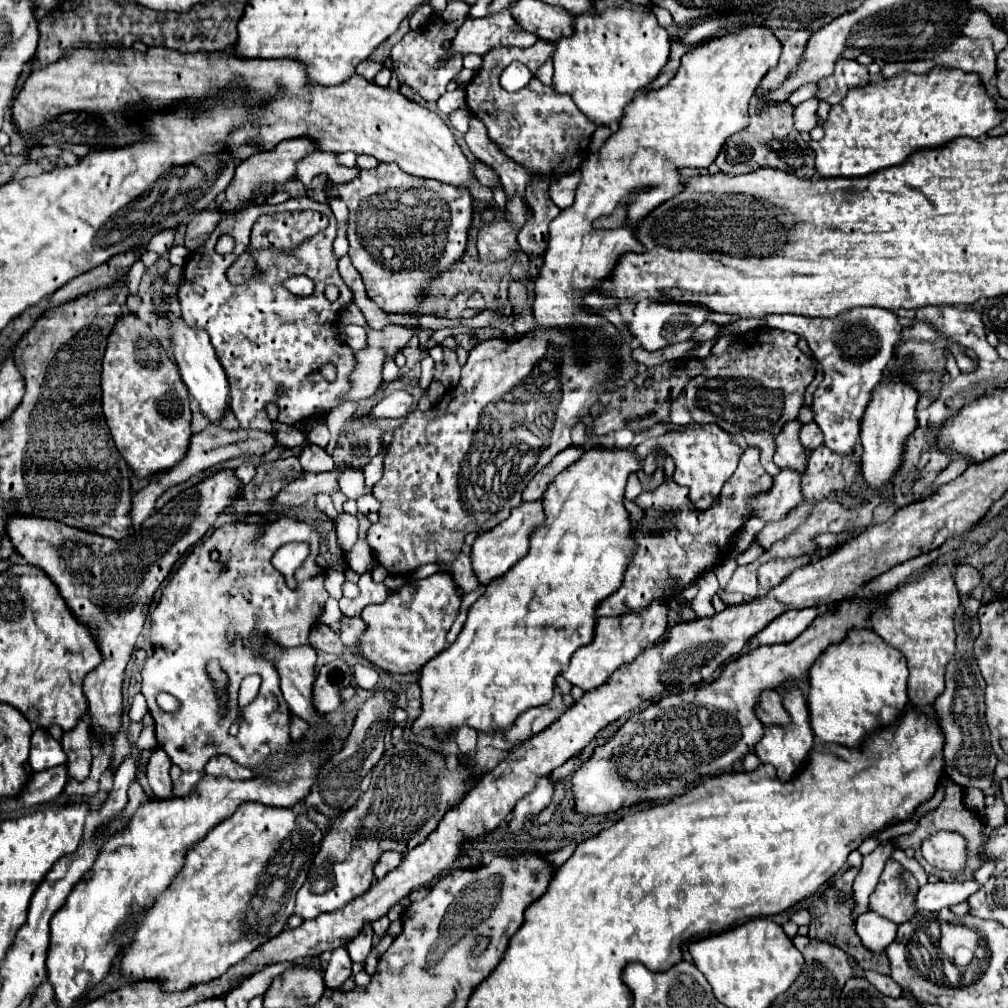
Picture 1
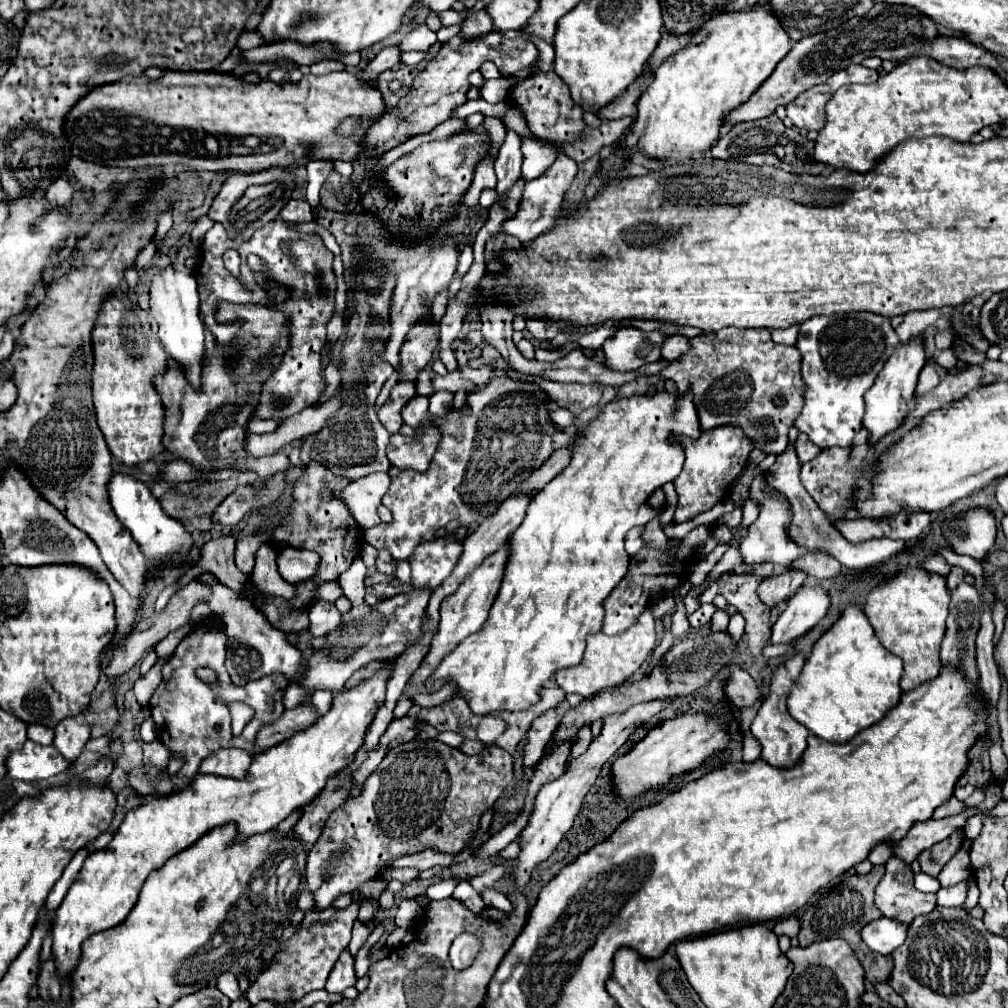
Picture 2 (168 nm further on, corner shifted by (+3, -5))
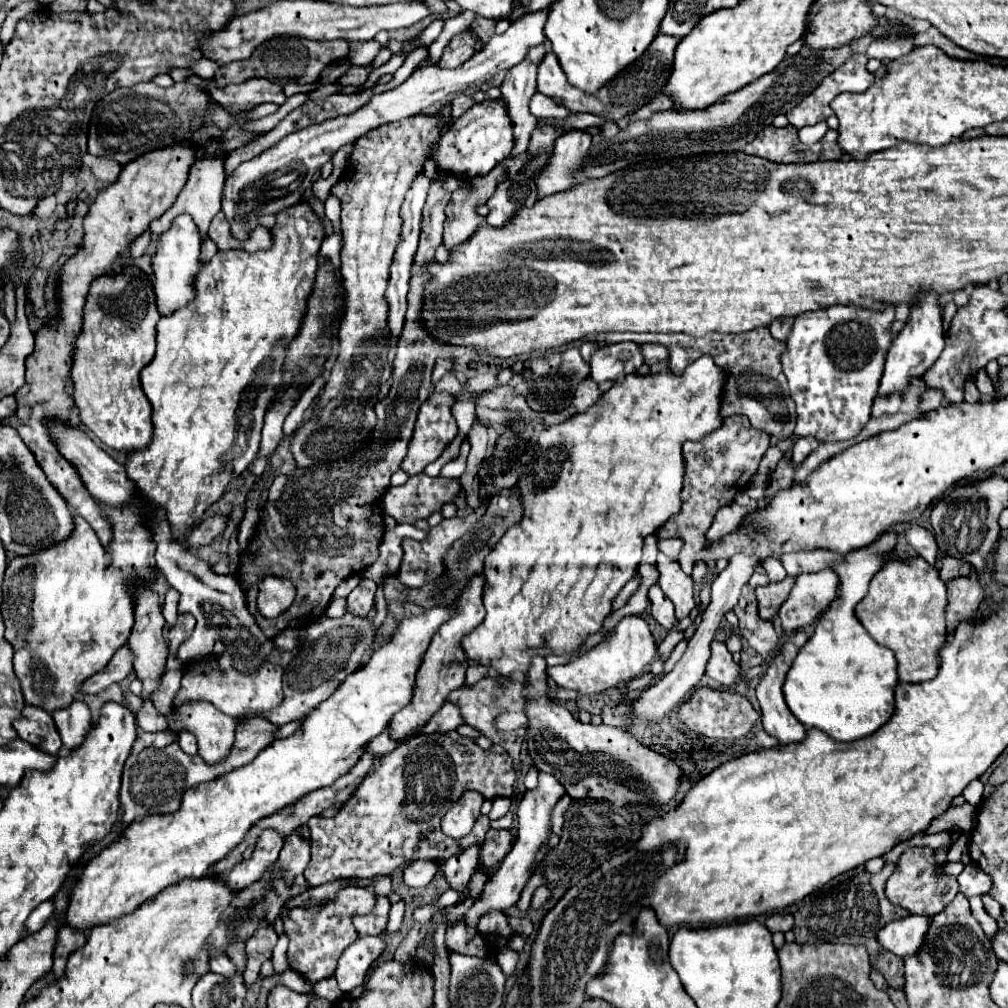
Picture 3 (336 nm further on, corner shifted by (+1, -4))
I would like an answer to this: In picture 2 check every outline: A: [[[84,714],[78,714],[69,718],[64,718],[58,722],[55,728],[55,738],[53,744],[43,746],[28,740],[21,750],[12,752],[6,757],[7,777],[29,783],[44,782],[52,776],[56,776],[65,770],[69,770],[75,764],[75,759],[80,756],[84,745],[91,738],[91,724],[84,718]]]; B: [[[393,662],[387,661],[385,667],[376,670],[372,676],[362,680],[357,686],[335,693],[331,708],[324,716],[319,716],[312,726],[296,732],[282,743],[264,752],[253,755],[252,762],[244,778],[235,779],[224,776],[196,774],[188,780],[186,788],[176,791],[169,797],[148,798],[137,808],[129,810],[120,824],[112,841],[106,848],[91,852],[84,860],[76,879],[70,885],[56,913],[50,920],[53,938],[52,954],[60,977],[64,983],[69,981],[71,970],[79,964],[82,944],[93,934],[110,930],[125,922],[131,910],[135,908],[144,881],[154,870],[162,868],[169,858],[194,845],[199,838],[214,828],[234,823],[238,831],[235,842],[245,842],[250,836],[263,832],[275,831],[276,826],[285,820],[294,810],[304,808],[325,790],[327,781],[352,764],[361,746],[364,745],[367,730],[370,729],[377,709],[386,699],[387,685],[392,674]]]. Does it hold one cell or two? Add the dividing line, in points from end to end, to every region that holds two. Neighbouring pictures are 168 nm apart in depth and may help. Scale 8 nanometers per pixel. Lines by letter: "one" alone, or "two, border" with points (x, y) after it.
A: two, border (53, 744), (64, 757), (74, 760)
B: one

